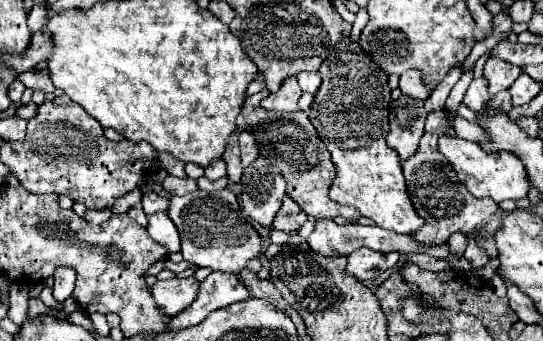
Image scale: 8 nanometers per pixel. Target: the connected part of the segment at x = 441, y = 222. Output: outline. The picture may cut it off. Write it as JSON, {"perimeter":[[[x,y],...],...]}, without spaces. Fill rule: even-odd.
{"perimeter":[[[432,111],[426,117],[426,131],[420,139],[418,151],[408,161],[402,161],[408,195],[412,199],[416,213],[424,219],[424,225],[412,237],[414,241],[420,241],[420,245],[424,247],[444,245],[452,233],[468,235],[484,227],[490,215],[498,211],[496,201],[476,199],[468,191],[464,191],[464,185],[458,185],[456,175],[452,173],[452,169],[448,169],[448,163],[444,161],[444,157],[440,157],[436,149],[436,141],[440,135],[454,135],[454,129],[446,123],[446,111]]]}

